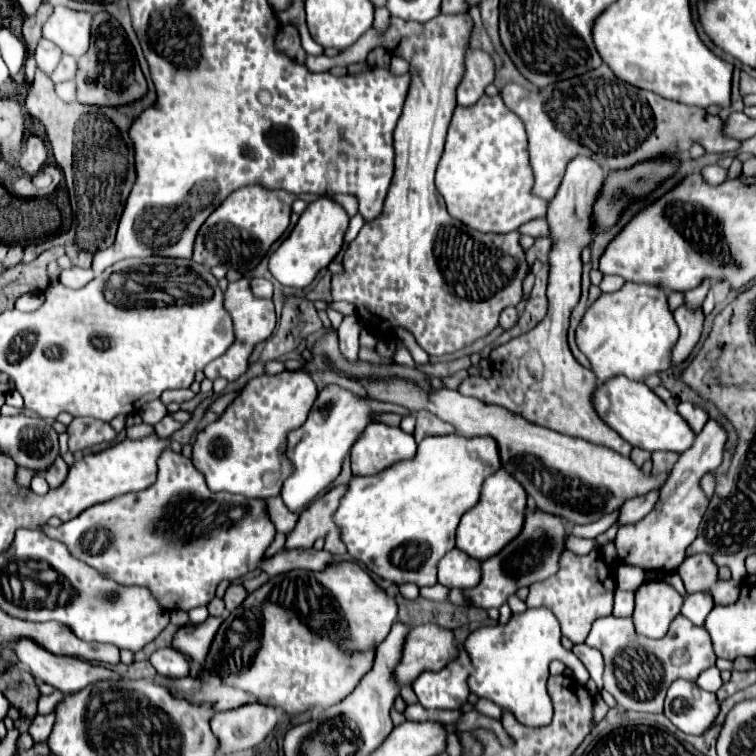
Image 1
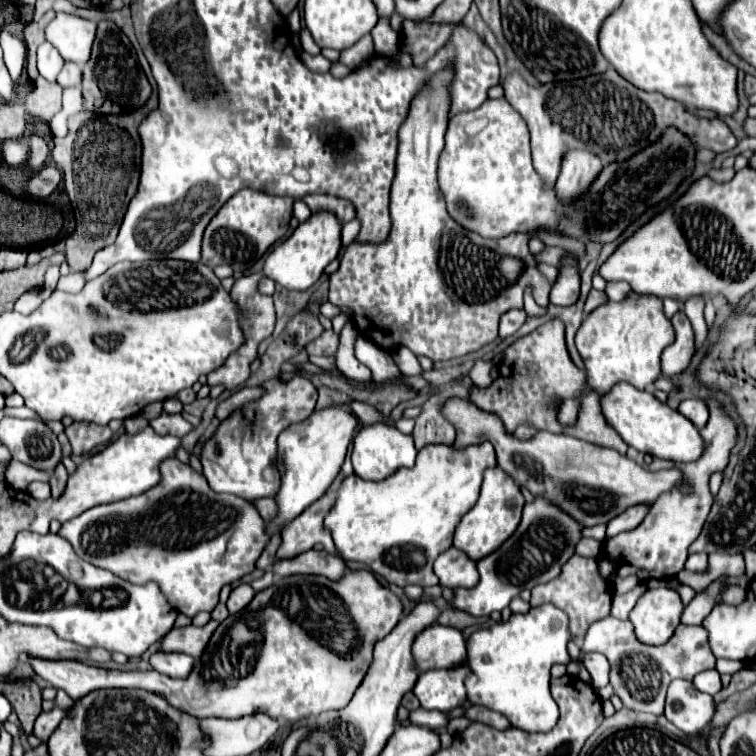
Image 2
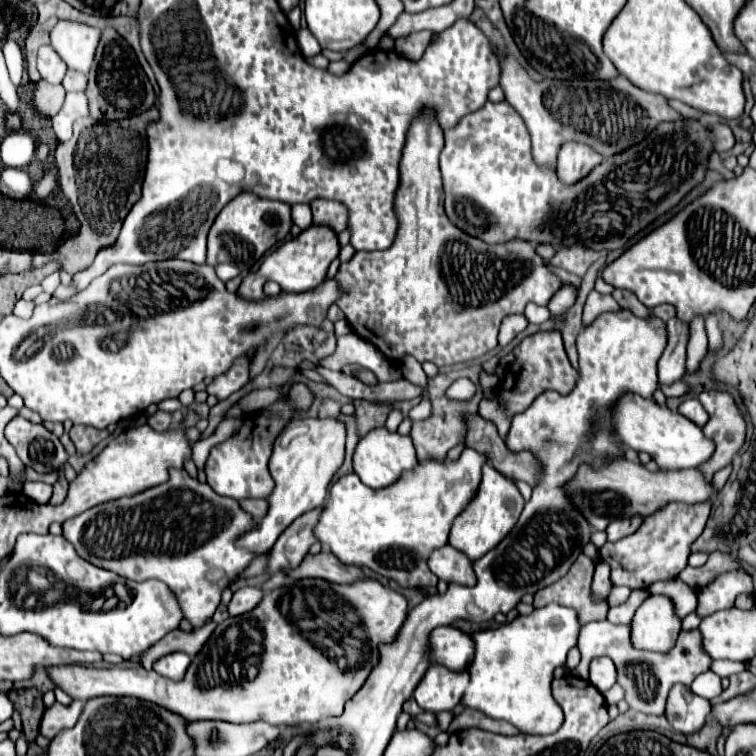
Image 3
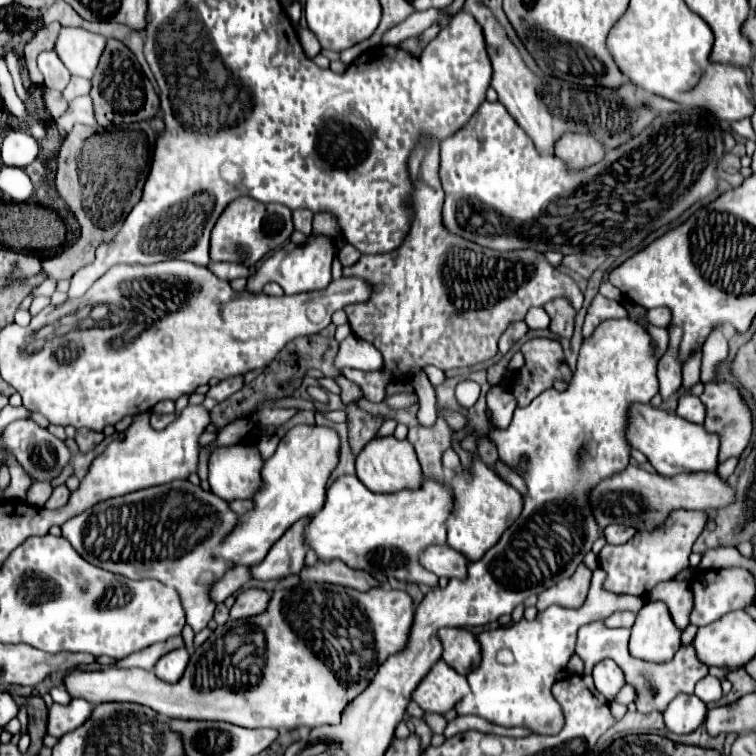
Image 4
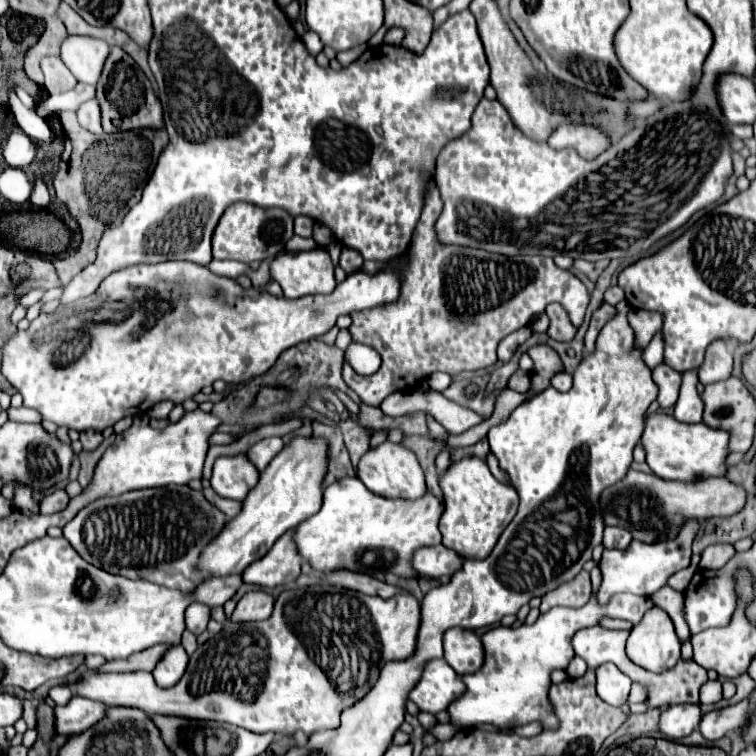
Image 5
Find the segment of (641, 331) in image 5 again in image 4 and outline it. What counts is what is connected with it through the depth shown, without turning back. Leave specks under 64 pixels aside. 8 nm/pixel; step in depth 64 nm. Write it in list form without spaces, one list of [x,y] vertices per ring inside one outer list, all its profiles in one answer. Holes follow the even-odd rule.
[[[652,308],[648,310],[648,322],[654,326],[668,326],[672,320],[672,312],[668,308]]]

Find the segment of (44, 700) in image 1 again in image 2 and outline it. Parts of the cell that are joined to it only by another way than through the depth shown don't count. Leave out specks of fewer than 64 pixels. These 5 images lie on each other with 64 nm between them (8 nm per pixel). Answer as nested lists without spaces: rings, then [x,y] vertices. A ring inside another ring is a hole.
[[[58,690],[58,694],[56,694],[54,700],[46,700],[46,702],[44,702],[44,710],[52,710],[52,708],[70,708],[72,704],[74,704],[72,698],[68,698],[68,696],[64,694],[64,690]]]

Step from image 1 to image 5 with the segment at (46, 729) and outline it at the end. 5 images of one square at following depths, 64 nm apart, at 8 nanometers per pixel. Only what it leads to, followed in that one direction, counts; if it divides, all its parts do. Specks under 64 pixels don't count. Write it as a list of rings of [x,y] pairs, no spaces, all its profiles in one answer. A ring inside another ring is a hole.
[[[74,696],[66,706],[54,706],[56,734],[68,736],[68,734],[78,734],[90,728],[92,724],[104,718],[106,708],[108,706],[104,706],[102,702],[94,702],[80,696]]]

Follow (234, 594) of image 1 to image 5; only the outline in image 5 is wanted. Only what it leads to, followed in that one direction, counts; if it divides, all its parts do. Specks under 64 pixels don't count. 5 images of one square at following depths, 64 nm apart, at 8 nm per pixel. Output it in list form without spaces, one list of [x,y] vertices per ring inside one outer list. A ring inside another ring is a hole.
[[[260,590],[246,592],[246,594],[238,600],[238,604],[236,604],[230,620],[232,620],[232,622],[266,620],[266,618],[272,614],[272,606],[274,606],[274,598],[272,598],[270,594],[260,592]]]

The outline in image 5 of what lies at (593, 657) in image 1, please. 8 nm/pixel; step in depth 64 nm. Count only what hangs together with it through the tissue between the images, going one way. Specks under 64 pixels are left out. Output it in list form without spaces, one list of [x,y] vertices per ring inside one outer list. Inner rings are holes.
[[[608,662],[596,668],[596,690],[598,696],[612,704],[612,706],[622,706],[626,702],[626,696],[630,692],[630,678],[624,676],[616,664]]]

